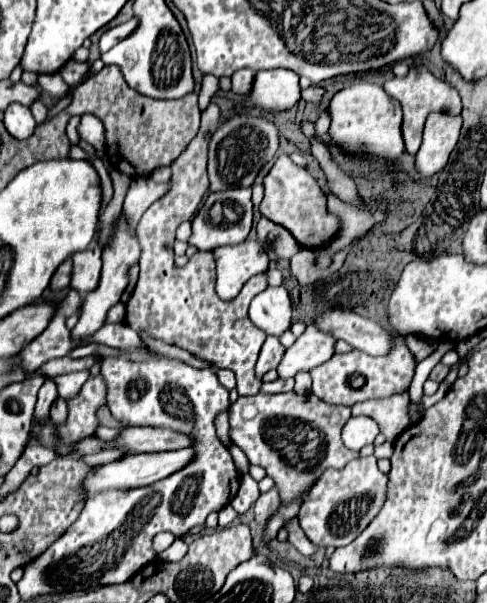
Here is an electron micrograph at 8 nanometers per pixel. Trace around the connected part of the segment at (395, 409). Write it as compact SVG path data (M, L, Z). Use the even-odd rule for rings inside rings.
M394 394L380 400L356 402L352 406L352 416L370 416L378 422L380 432L386 436L386 440L394 442L398 434L402 434L410 426L408 402L408 394Z

